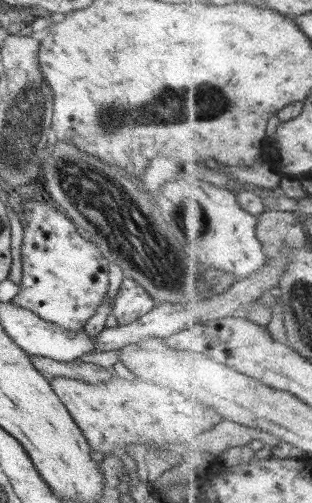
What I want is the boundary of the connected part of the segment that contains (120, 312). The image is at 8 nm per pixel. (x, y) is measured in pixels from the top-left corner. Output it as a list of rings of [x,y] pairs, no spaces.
[[[124,278],[117,291],[112,314],[118,320],[118,326],[126,326],[150,312],[155,303],[141,284],[130,278]]]

